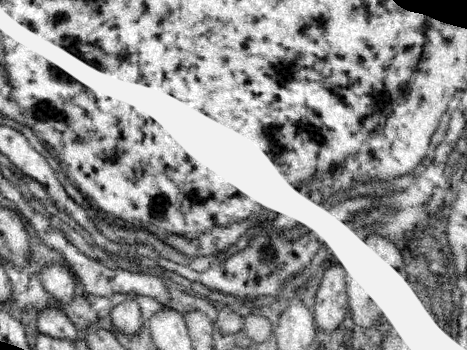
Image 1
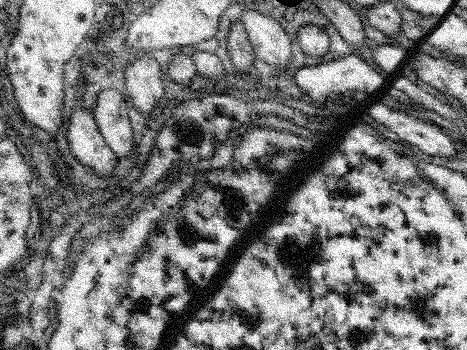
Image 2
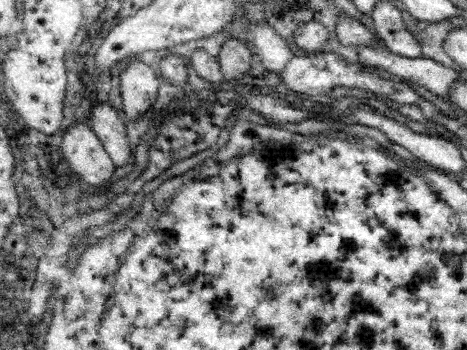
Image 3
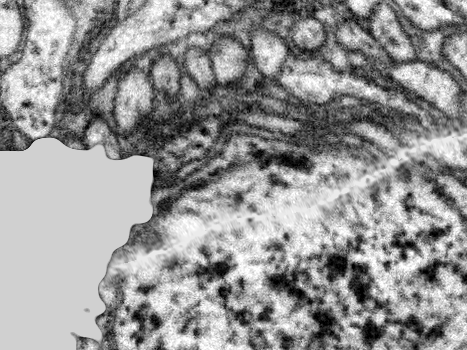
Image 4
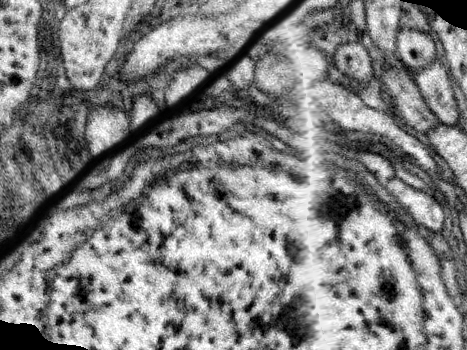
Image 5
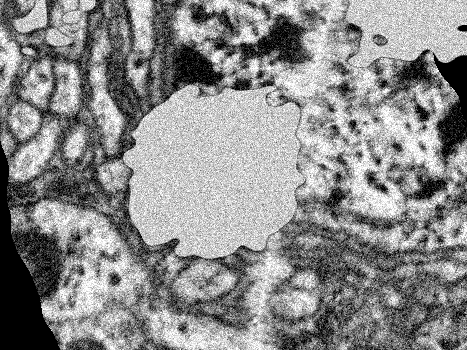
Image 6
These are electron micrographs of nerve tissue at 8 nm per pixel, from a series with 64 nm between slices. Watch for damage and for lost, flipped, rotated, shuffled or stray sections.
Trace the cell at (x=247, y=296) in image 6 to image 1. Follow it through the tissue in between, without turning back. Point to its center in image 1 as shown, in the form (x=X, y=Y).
(x=331, y=308)

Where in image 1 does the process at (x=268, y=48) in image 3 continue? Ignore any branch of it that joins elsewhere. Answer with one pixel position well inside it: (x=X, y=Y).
(x=168, y=328)

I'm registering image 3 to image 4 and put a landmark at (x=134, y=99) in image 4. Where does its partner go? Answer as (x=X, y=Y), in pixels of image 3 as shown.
(x=144, y=95)

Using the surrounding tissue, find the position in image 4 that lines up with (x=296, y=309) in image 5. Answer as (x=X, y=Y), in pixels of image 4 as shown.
(x=351, y=262)

